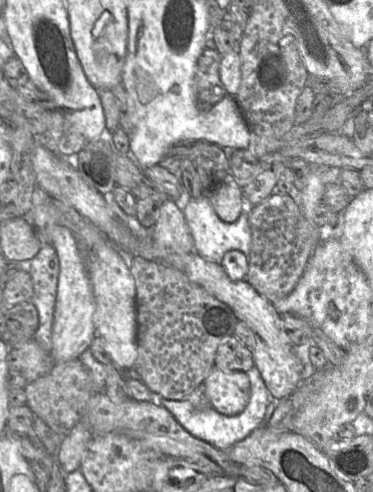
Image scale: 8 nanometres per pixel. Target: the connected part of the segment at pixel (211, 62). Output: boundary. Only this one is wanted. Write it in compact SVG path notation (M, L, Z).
M204 48L197 61L195 101L201 111L209 110L227 95L219 74L221 59L217 50Z

